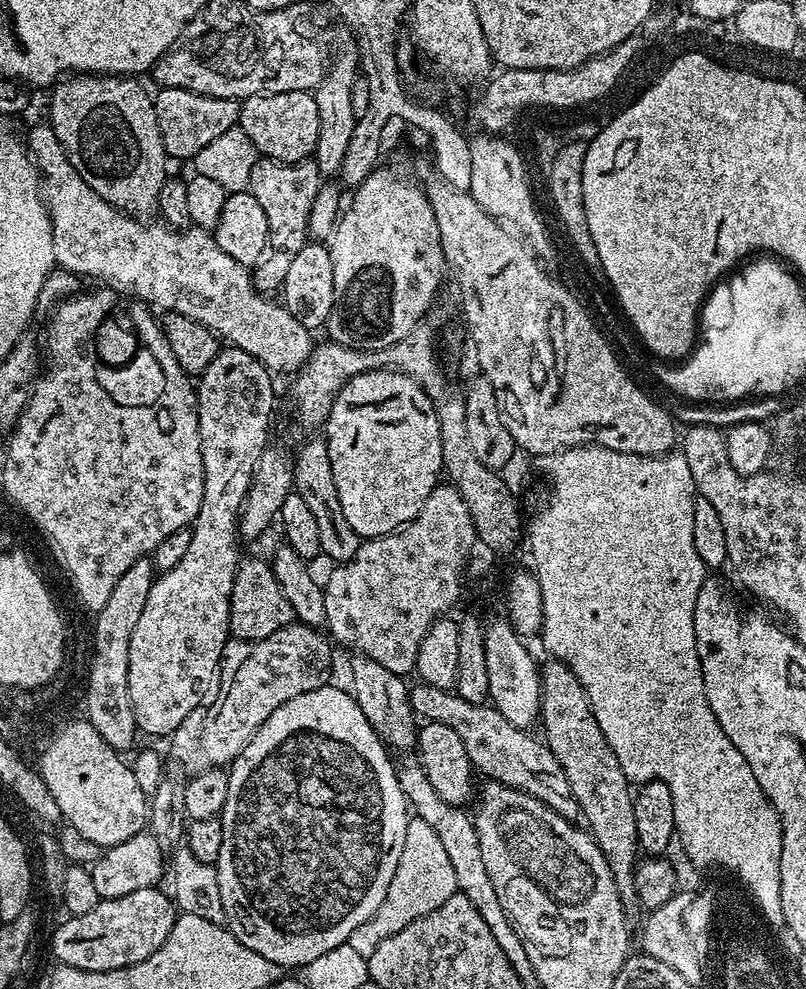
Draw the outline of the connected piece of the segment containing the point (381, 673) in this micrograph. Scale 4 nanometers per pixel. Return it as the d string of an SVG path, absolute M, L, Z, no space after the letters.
M356 654L351 658L353 660L350 691L358 702L362 714L366 714L366 722L370 722L377 736L389 749L397 748L400 752L406 751L407 748L415 749L418 717L408 705L410 688L405 677L386 670L386 666L381 666L378 662L374 662L374 658L366 658L363 654Z

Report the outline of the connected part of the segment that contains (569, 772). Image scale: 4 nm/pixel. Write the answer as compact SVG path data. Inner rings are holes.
M548 658L545 661L540 668L539 719L542 724L544 720L543 743L548 745L554 758L558 758L558 762L564 767L563 778L576 802L579 815L582 820L584 816L583 823L587 831L610 866L610 874L614 878L614 886L618 888L625 913L632 914L638 908L638 845L632 805L634 796L631 791L628 793L630 782L626 774L622 774L622 766L618 766L618 758L614 758L614 750L610 750L610 742L606 742L606 734L602 734L602 726L598 726L598 718L594 718L594 710L586 698L586 690L582 690L582 682L574 678L574 670L570 670L570 666L566 666L561 660Z

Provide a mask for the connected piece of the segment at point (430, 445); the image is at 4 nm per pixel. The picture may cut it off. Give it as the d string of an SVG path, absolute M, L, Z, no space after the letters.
M375 368L350 378L334 398L322 431L330 454L330 470L334 470L334 486L338 486L338 502L342 502L342 514L346 514L346 522L350 522L362 538L385 536L411 522L441 479L444 463L436 409L418 382L404 372Z

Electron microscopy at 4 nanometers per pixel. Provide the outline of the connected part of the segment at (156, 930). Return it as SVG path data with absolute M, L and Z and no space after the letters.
M153 886L134 890L134 894L122 894L122 898L101 899L87 914L64 918L68 920L62 921L52 936L52 952L60 959L57 961L66 968L109 972L150 958L166 942L178 915L171 895L160 890Z

